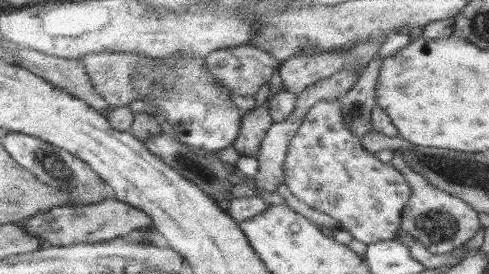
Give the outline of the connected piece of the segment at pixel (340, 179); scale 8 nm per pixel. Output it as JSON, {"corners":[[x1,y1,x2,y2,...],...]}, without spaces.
{"corners":[[340,100,322,101,314,105,291,144,285,169,286,185,301,202,332,216,340,228,349,231,359,241,369,245,393,240,403,230,404,211,414,195,411,182,395,165,384,163,377,154,363,147,361,139,347,125,347,117]]}

